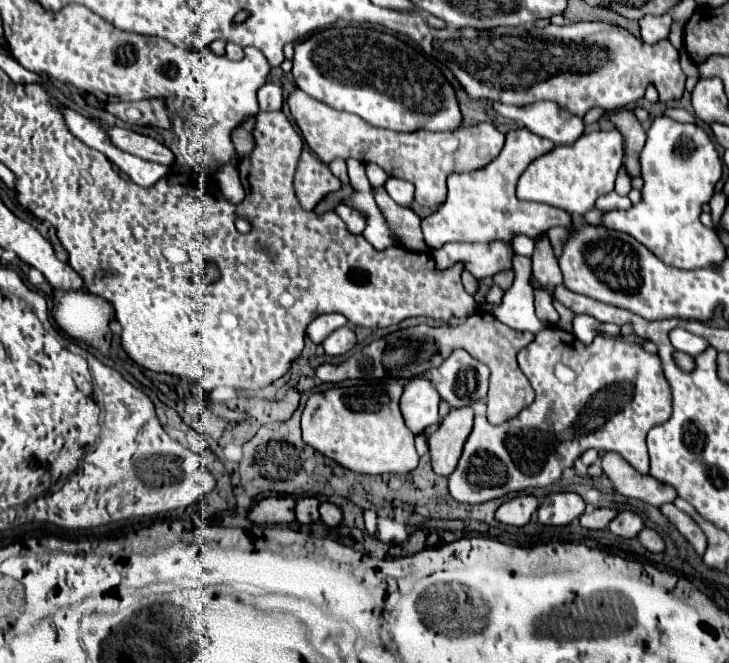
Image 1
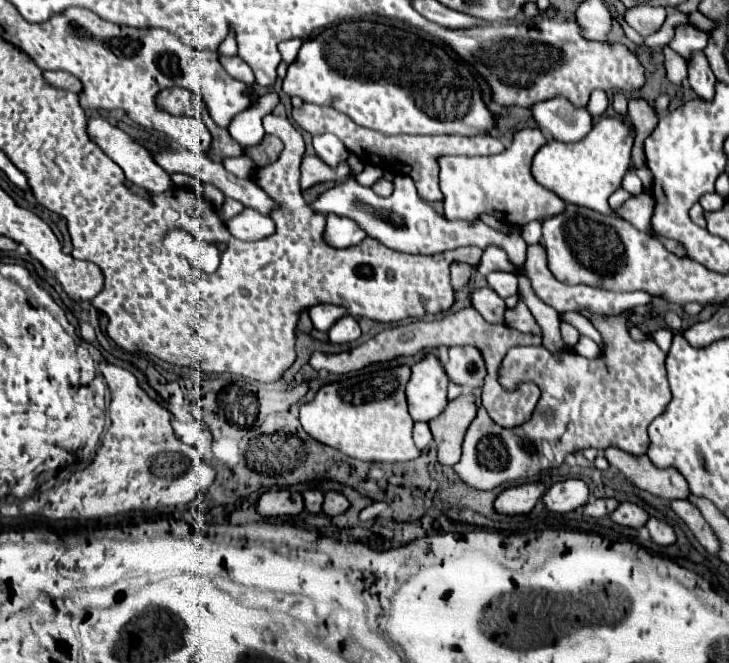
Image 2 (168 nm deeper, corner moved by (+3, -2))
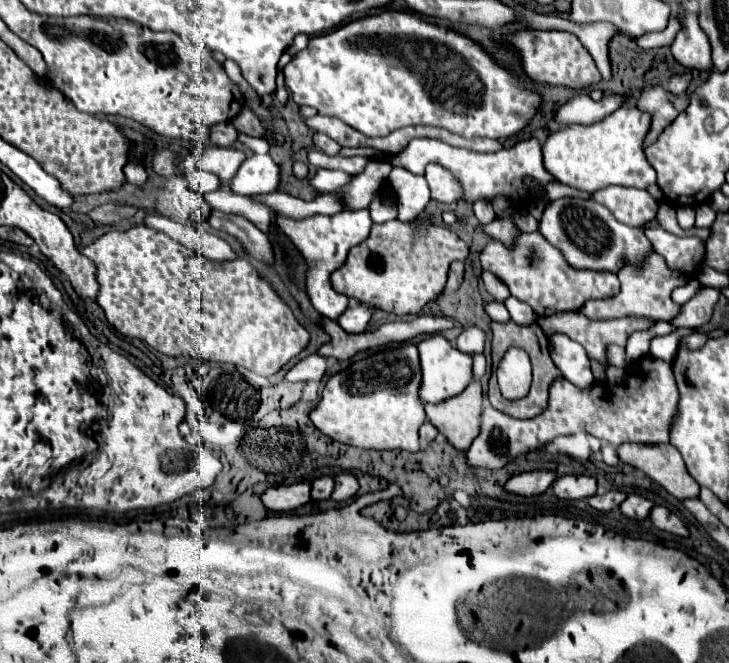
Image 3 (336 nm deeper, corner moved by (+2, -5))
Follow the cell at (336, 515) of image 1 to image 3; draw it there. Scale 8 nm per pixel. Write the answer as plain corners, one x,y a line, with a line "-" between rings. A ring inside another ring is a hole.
339,474
335,476
335,490
331,494
331,500
335,502
345,502
349,498
353,498
359,490
359,484
355,480
355,476
351,474

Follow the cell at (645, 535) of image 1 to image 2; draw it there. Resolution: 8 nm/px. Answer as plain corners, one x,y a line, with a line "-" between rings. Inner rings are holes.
650,517
650,521
646,523
646,527
650,531
652,541
656,541
658,545
672,545
676,541
674,529
666,521
662,521
658,517

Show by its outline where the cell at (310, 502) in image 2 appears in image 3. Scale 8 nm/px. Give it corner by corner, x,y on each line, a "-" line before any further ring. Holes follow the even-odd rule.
323,476
323,478
317,478
313,484
311,484
311,498
315,502
321,502
321,500
327,500
333,492
333,478
329,476

